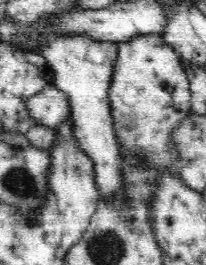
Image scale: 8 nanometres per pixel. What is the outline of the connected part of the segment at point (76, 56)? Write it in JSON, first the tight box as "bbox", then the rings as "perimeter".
{"bbox":[37,35,122,198],"perimeter":[[[87,35],[53,38],[47,46],[41,46],[37,53],[45,57],[48,67],[54,72],[54,85],[67,95],[80,148],[88,153],[95,164],[100,197],[107,198],[111,194],[117,194],[122,188],[122,175],[119,174],[122,159],[116,127],[113,124],[109,90],[118,57],[118,43],[94,41]]]}

